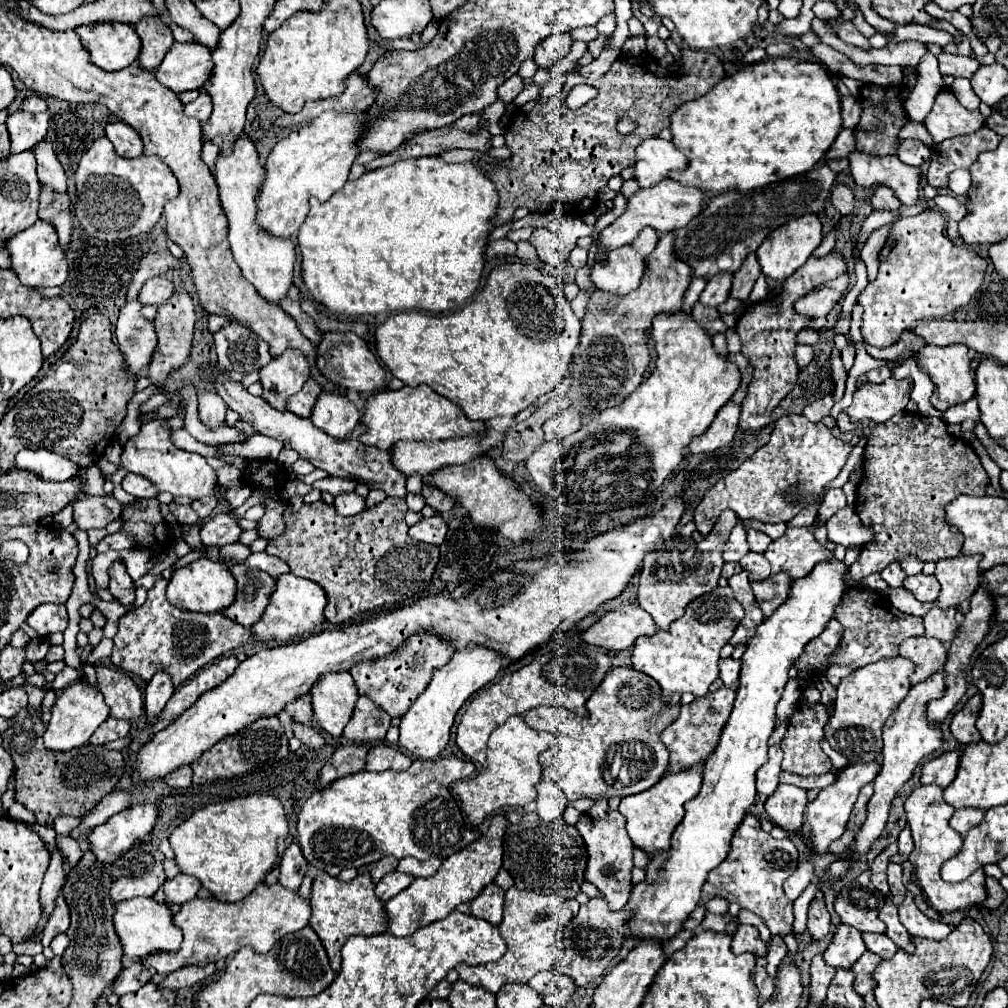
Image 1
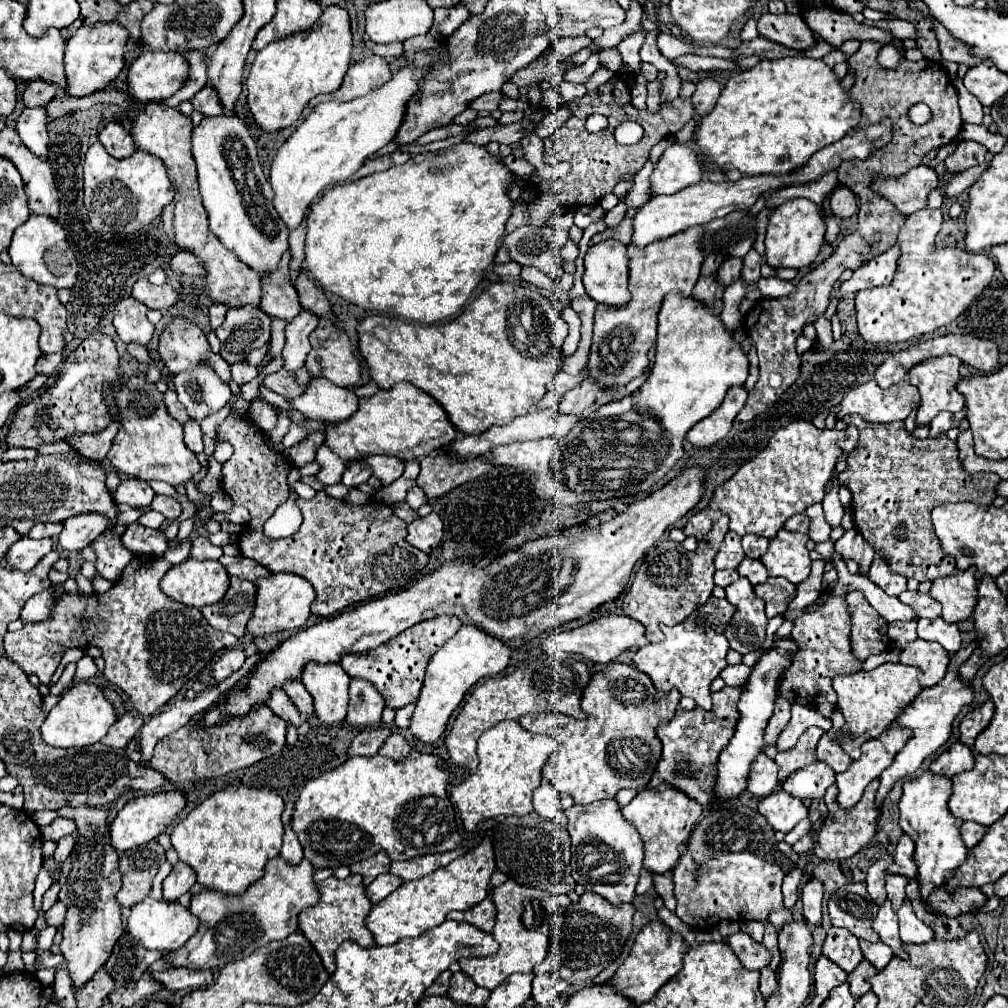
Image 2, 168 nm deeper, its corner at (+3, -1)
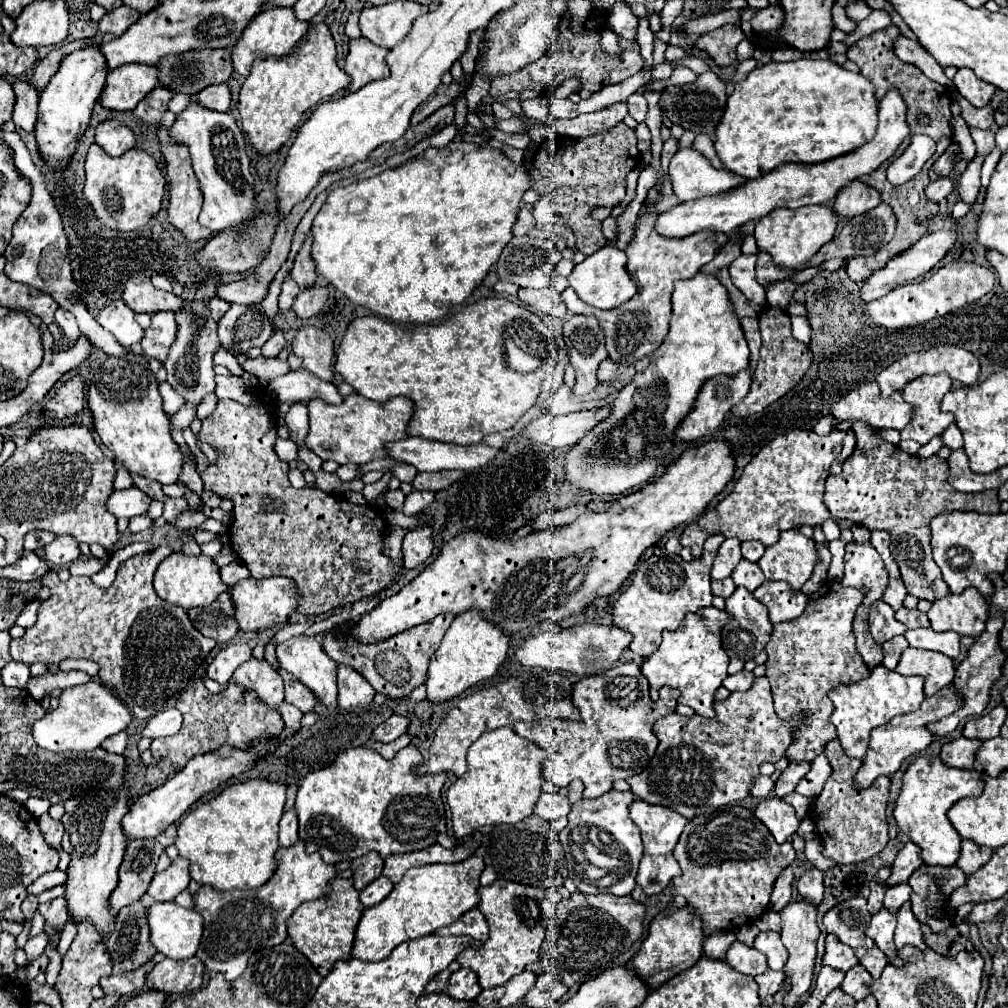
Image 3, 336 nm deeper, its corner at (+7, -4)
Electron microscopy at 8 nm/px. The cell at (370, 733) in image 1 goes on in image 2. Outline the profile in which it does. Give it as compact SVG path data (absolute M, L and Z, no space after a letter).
M350 679L350 703L348 703L348 723L354 727L374 727L380 725L384 697L372 683L364 679Z

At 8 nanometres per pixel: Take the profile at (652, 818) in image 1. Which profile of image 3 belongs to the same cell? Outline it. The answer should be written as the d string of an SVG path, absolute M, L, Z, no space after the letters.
M634 800L630 806L630 818L634 820L634 824L640 828L642 832L642 842L644 842L644 856L642 856L642 862L640 862L640 870L638 870L638 886L644 890L646 896L650 894L658 894L662 892L668 882L674 878L674 876L680 876L680 866L678 862L674 860L672 856L672 850L686 826L686 818L680 816L678 812L666 808L666 806L658 806L658 804L648 804L644 800Z

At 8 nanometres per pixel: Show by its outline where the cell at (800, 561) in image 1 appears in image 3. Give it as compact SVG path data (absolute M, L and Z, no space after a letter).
M784 530L774 546L768 546L758 560L766 580L788 582L792 590L800 590L810 578L818 562L814 540L802 536L798 530Z

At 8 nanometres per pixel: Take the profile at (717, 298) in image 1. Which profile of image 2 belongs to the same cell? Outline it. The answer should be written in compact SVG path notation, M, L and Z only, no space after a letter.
M726 259L718 269L718 279L724 285L734 283L742 273L742 259Z

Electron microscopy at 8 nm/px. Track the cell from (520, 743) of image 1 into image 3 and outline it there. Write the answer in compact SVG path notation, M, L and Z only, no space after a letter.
M510 726L484 732L468 750L468 772L447 791L454 836L462 838L484 824L516 824L532 814L542 792L542 762L548 752L518 736Z

